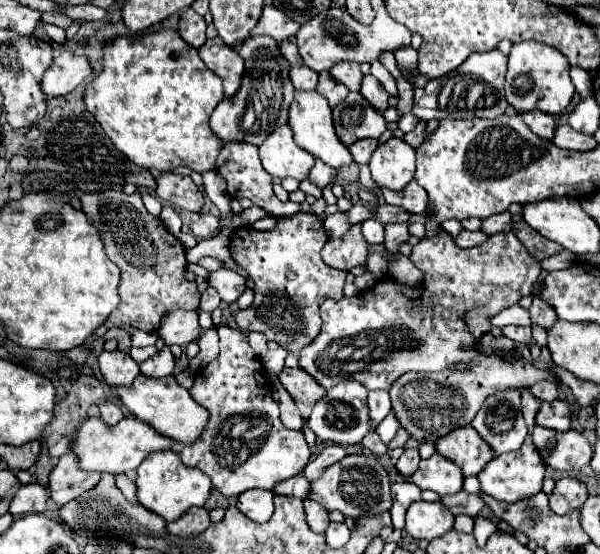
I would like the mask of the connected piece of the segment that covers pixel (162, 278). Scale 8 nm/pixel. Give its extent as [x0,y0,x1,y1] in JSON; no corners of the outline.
[81,191,201,333]

